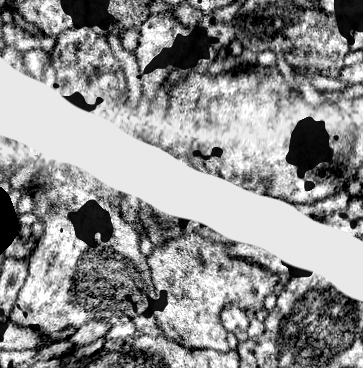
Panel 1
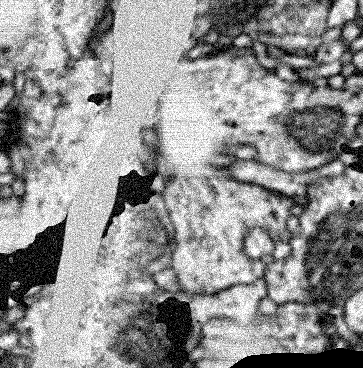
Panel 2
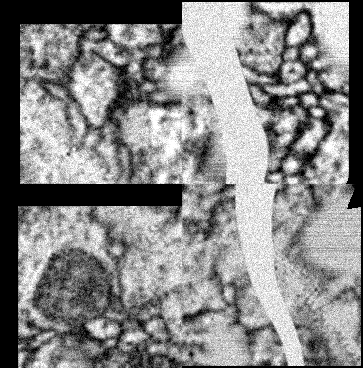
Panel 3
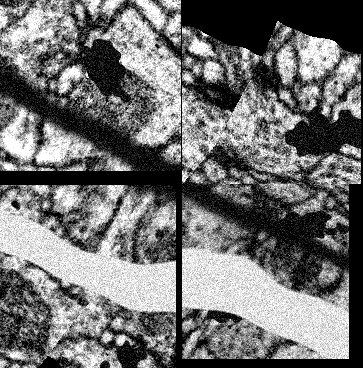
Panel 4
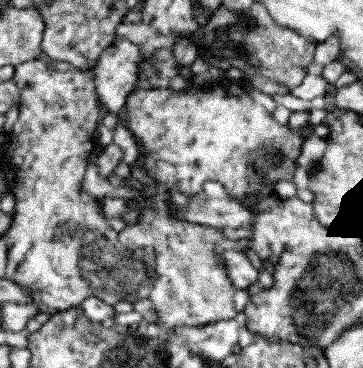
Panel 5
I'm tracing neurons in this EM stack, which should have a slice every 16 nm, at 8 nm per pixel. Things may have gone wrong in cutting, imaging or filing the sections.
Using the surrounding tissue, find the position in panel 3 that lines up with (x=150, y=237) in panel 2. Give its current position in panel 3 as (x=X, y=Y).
(x=93, y=298)

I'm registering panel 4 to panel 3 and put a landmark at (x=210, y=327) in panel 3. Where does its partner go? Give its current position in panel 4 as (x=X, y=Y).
(x=23, y=142)

